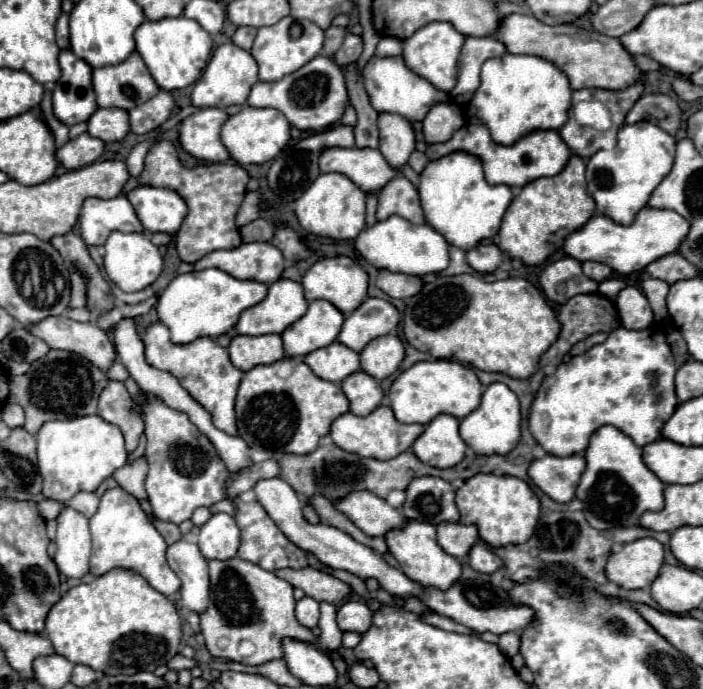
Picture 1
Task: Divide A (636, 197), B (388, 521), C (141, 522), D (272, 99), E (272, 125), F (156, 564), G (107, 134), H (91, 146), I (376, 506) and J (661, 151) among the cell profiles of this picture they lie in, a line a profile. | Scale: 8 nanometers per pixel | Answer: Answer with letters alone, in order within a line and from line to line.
A J
B I
C F
D
E
G
H

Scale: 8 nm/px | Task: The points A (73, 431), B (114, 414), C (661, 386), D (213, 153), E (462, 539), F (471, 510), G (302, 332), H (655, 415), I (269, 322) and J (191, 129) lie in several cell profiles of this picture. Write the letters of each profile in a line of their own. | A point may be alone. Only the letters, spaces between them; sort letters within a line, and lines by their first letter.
A
B
C H
D J
E
F
G
I

